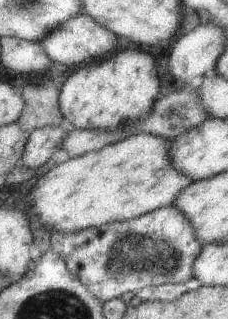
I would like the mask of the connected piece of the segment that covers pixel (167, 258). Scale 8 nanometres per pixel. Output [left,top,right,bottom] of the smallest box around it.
[51,207,202,303]

